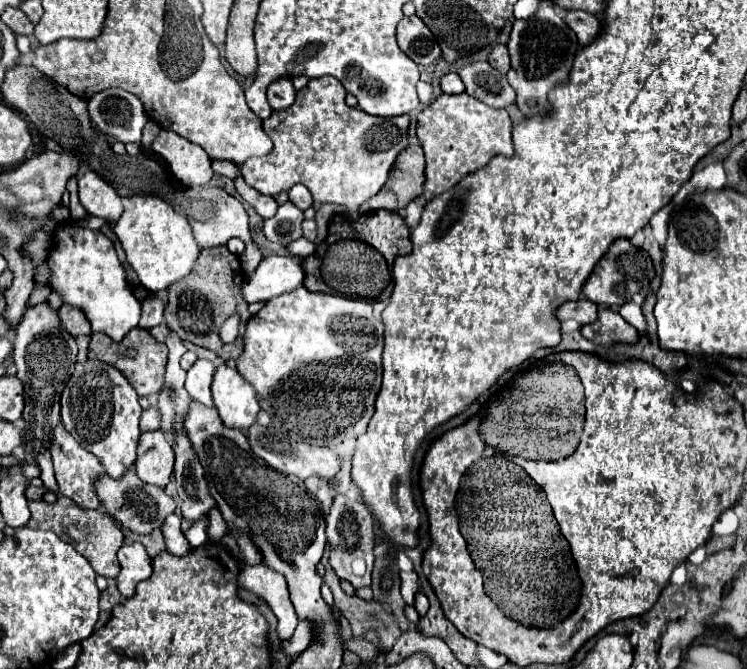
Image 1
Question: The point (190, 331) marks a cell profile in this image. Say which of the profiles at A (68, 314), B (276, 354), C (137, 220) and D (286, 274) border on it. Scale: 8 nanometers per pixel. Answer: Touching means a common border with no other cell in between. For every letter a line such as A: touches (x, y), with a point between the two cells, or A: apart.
A: apart
B: touches (243, 337)
C: touches (187, 273)
D: touches (240, 291)

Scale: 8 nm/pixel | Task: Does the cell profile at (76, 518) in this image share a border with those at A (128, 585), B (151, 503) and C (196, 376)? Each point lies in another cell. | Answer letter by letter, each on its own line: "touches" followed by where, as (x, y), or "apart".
A: touches (118, 560)
B: touches (113, 518)
C: apart

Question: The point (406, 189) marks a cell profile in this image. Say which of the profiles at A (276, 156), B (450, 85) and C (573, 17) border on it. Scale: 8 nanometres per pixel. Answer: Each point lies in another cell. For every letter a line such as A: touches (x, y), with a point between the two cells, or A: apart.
A: touches (387, 177)
B: apart
C: apart

